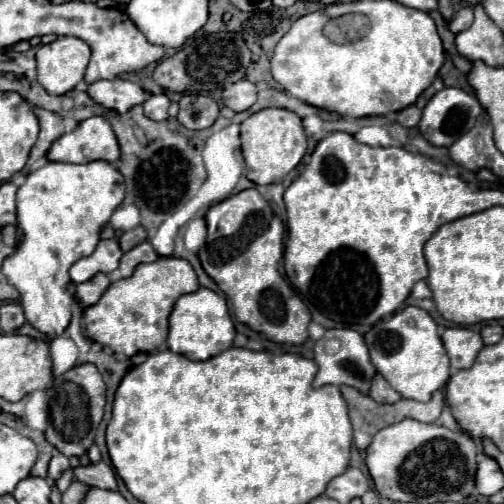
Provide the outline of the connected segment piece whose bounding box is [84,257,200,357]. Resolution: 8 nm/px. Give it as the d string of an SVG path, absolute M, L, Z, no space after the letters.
M158 257L152 263L142 263L136 267L132 277L112 283L96 305L84 309L86 335L92 341L126 357L132 357L140 351L152 353L168 337L168 317L176 299L198 289L200 285L196 273L186 259Z

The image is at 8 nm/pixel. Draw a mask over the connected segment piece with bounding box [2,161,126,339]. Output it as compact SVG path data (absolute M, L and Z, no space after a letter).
M92 161L86 165L72 165L72 163L46 163L42 169L30 173L26 177L26 183L18 189L16 195L16 215L18 215L18 227L22 231L20 243L16 245L14 255L10 255L2 271L8 277L8 283L14 285L20 291L20 303L24 307L26 321L44 333L48 339L60 337L68 323L70 323L70 305L74 303L74 297L68 293L70 275L68 269L82 257L88 257L94 247L100 241L100 229L108 223L110 215L116 211L116 207L124 199L124 177L106 161Z

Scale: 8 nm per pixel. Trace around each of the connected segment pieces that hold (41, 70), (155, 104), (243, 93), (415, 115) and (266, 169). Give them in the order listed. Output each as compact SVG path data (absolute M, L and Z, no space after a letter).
M58 37L38 47L36 61L40 85L50 95L64 95L84 79L90 47L78 37Z
M150 95L144 101L144 115L152 121L166 121L168 107L170 107L170 99L166 95Z
M242 79L240 83L234 83L234 85L224 89L222 101L224 101L226 107L230 107L236 113L246 111L256 103L256 85Z
M410 105L410 107L396 113L396 121L402 127L416 127L416 123L420 121L420 115L422 115L422 111L416 105Z
M262 109L250 115L240 125L242 155L246 161L246 177L256 185L280 183L304 157L306 153L306 135L302 119L288 109Z

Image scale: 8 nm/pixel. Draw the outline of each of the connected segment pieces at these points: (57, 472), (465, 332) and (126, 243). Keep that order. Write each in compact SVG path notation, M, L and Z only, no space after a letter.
M54 455L52 457L52 461L50 461L50 467L48 467L48 479L52 479L52 481L56 481L66 469L70 469L70 461L68 461L68 457L64 457L64 455Z
M450 327L442 335L442 343L448 351L450 365L454 369L468 369L472 367L476 355L484 347L480 333L470 331L466 327Z
M134 227L134 229L130 229L130 231L126 231L126 233L122 233L120 235L120 249L126 253L126 251L130 251L132 247L136 247L138 243L142 243L146 239L146 231L142 229L142 227Z

